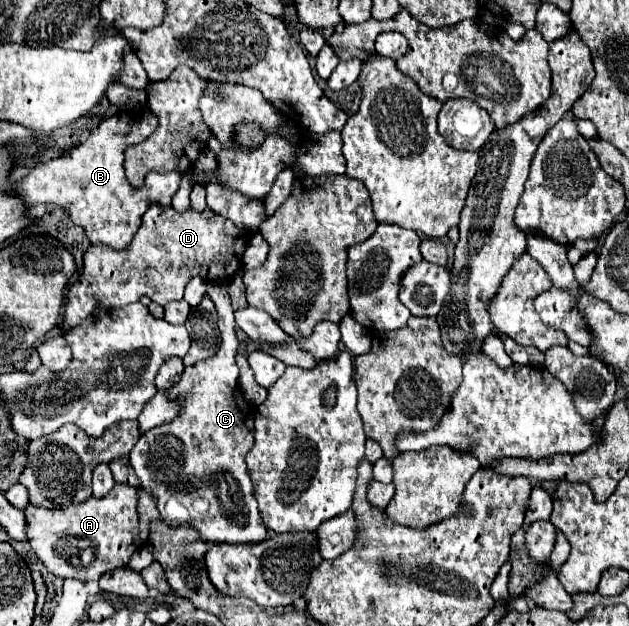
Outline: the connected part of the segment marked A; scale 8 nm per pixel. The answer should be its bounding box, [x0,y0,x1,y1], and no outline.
[25,485,141,581]

